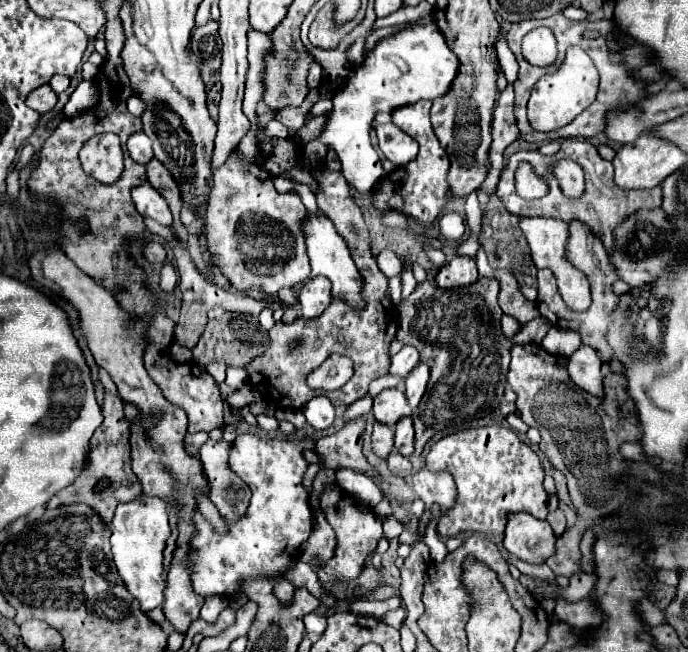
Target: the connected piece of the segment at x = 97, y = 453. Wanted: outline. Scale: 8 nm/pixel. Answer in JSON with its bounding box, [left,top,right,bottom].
[57,395,143,525]

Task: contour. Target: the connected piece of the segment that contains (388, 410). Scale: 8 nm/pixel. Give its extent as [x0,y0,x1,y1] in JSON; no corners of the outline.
[373,389,411,427]

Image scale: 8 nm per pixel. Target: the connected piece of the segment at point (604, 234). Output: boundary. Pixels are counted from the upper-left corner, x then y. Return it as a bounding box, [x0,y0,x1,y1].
[497,139,661,249]

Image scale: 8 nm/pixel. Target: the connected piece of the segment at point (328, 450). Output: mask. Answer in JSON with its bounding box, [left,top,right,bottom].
[303,417,371,495]

